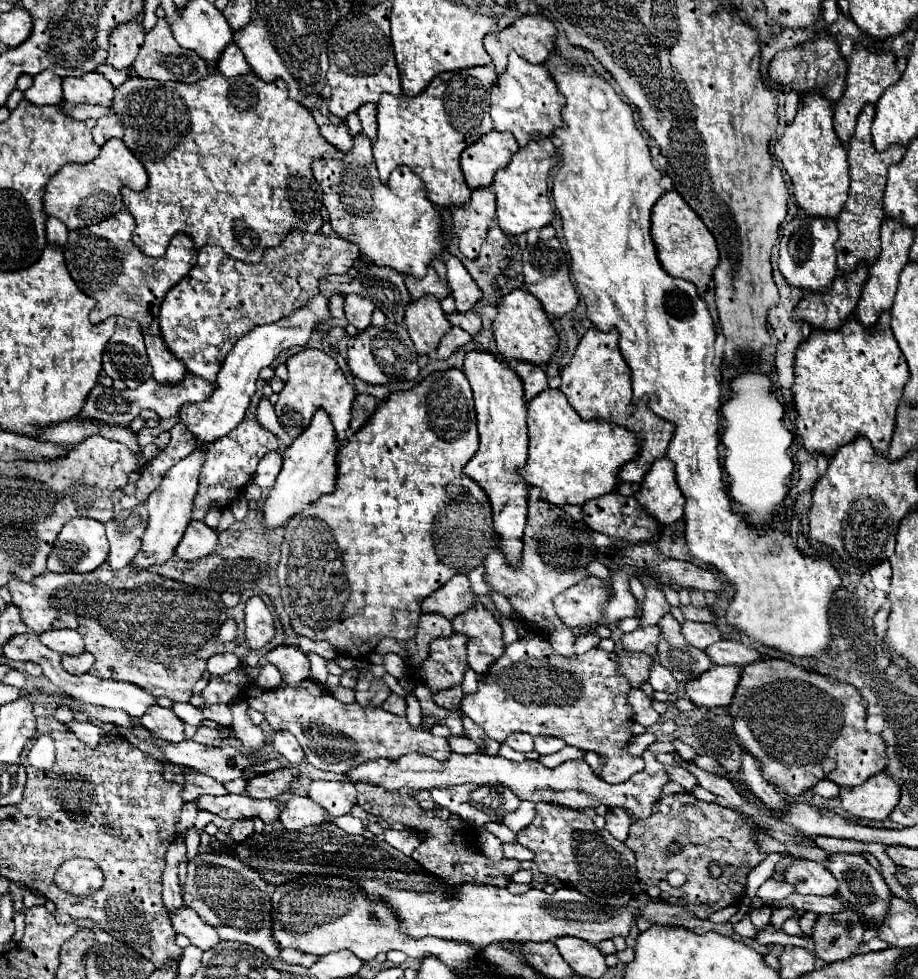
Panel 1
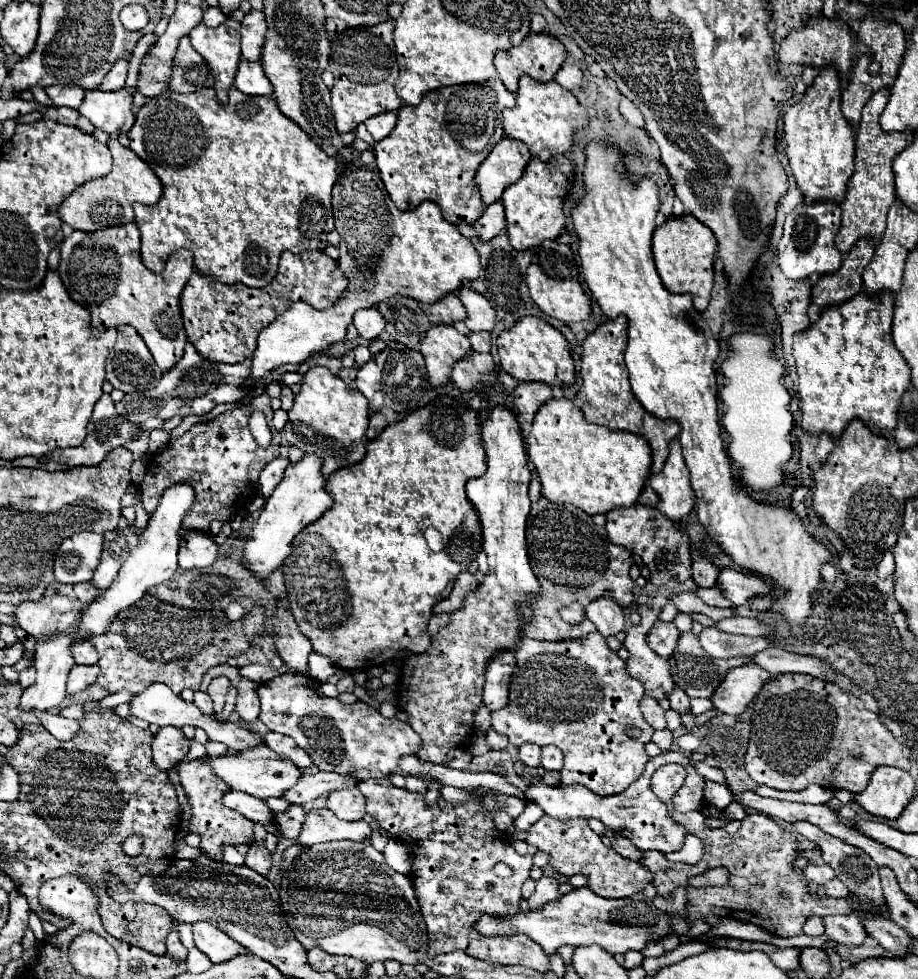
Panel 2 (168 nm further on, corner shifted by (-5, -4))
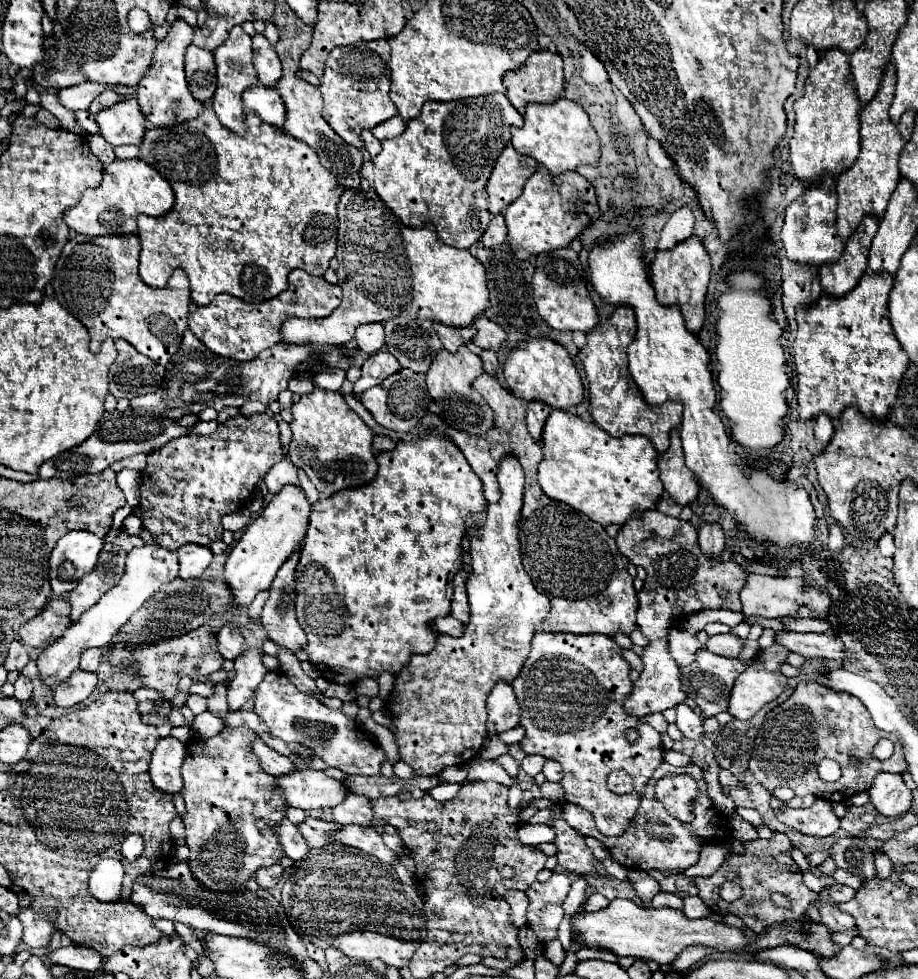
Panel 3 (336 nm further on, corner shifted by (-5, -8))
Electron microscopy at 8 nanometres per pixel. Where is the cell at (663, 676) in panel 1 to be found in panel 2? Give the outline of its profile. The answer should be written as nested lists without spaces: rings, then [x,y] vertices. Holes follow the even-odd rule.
[[[674,686],[674,690],[668,696],[668,700],[670,700],[670,708],[676,710],[676,712],[680,712],[680,714],[690,710],[690,698],[686,696],[686,692],[680,686]]]

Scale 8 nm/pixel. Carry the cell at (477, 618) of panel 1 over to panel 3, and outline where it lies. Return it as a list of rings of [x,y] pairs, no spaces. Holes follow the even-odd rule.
[[[498,682],[488,696],[488,732],[500,734],[506,732],[520,722],[520,706],[512,692],[512,686],[506,682]]]

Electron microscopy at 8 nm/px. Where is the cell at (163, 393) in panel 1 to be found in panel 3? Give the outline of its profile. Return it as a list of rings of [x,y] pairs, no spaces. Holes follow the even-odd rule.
[[[190,330],[184,332],[178,352],[172,356],[168,370],[168,386],[160,388],[156,394],[140,396],[130,402],[132,408],[152,408],[154,412],[166,418],[182,418],[186,414],[200,414],[204,408],[216,408],[218,412],[228,406],[240,408],[248,400],[260,400],[270,404],[278,400],[278,394],[288,388],[290,378],[296,374],[302,362],[308,362],[312,356],[318,356],[326,366],[350,368],[348,354],[338,346],[320,346],[320,344],[276,344],[274,348],[264,350],[258,358],[250,362],[238,362],[222,358],[210,352]]]

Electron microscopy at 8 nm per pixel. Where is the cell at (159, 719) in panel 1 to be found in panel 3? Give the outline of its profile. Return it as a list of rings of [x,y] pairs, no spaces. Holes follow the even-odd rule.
[[[168,736],[160,738],[152,762],[150,762],[150,778],[154,788],[166,794],[178,794],[182,790],[182,774],[180,766],[184,762],[186,744]]]

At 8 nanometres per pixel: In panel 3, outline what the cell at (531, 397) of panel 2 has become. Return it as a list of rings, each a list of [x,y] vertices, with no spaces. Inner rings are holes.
[[[530,402],[528,404],[526,422],[528,422],[528,432],[532,434],[534,440],[542,440],[542,428],[544,428],[550,412],[552,412],[552,408],[542,404],[542,402]]]

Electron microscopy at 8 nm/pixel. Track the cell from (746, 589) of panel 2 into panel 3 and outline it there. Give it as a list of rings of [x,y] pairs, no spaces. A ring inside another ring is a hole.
[[[750,574],[746,586],[740,592],[742,612],[746,616],[762,616],[762,618],[798,618],[798,608],[806,606],[810,610],[810,618],[826,620],[830,610],[830,594],[826,590],[810,586],[804,578],[786,578],[786,576],[760,576]]]

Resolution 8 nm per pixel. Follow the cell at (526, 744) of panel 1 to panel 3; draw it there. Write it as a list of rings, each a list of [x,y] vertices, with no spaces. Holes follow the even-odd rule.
[[[528,754],[522,762],[520,762],[520,768],[528,774],[528,776],[536,776],[538,772],[542,772],[542,766],[544,766],[544,758],[538,756],[538,754]]]

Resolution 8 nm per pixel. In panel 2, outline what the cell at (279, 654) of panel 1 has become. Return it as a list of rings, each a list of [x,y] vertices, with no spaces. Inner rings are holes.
[[[278,600],[274,632],[276,632],[274,634],[276,652],[282,658],[282,662],[288,668],[304,674],[308,670],[308,654],[312,652],[312,646],[310,646],[310,640],[298,632],[294,616],[290,614],[290,608],[288,608],[288,600]]]

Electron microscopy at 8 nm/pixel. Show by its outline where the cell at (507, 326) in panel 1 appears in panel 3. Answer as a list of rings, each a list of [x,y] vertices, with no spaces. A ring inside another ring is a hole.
[[[530,340],[524,350],[510,350],[504,362],[504,378],[508,382],[508,390],[526,402],[538,400],[550,408],[568,410],[584,400],[584,386],[572,358],[564,346],[552,340]]]

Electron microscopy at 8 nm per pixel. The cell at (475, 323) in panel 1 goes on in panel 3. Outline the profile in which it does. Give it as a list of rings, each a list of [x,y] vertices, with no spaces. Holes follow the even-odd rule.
[[[484,350],[480,358],[482,358],[482,362],[484,362],[484,370],[486,370],[490,376],[496,376],[496,372],[498,372],[498,368],[500,368],[496,352],[492,352],[492,350]]]

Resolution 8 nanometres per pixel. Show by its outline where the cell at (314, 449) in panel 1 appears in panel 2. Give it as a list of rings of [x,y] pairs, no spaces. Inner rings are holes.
[[[304,454],[300,462],[286,468],[282,482],[266,500],[258,522],[250,532],[250,540],[244,546],[244,564],[254,570],[256,576],[266,578],[270,572],[282,566],[290,554],[290,546],[296,534],[310,522],[318,520],[326,510],[330,510],[330,504],[332,500],[326,492],[326,478],[322,476],[322,456]]]

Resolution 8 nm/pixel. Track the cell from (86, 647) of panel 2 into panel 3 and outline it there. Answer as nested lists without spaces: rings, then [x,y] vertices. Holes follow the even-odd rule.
[[[88,648],[88,650],[82,654],[80,668],[86,670],[86,672],[96,672],[96,670],[98,670],[100,656],[102,656],[102,650],[100,650],[100,648]]]

